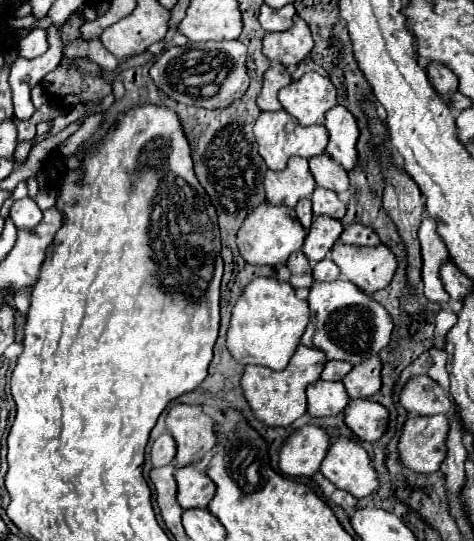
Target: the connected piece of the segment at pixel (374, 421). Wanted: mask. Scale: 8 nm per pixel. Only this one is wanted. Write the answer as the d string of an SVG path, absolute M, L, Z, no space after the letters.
M352 400L346 408L346 426L366 442L376 442L388 426L388 410L372 400Z

